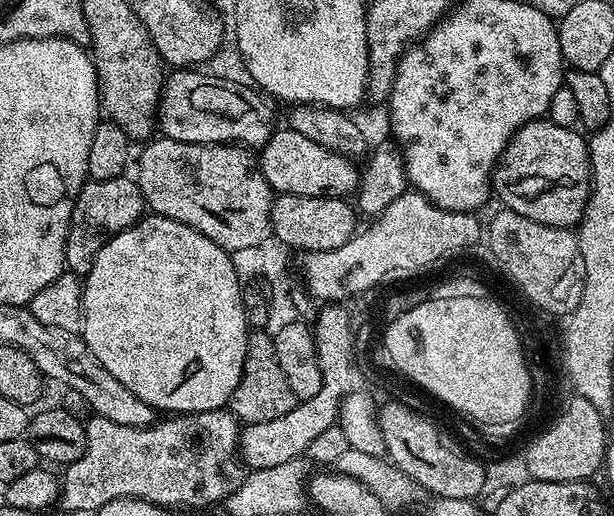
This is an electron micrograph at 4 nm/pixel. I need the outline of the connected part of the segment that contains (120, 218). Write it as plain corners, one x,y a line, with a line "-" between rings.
124,176
113,180
84,181
81,192
75,197
71,209
71,223
67,233
67,247
63,261
72,274
86,276
93,268
97,252
115,234
129,228
144,217
145,203
138,181
134,177

